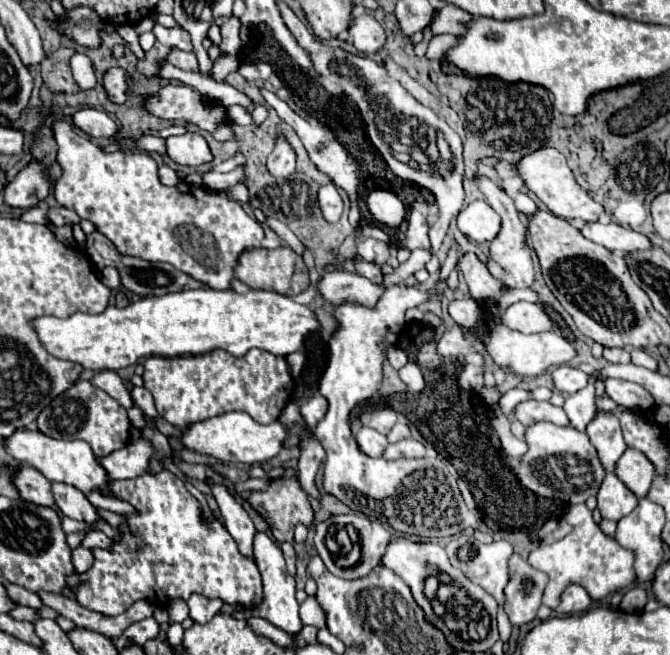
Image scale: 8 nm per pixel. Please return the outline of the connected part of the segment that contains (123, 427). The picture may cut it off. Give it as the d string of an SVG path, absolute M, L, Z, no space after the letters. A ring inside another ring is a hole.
M77 381L63 395L55 397L37 417L37 429L53 439L87 441L95 453L95 457L107 457L109 453L125 447L129 443L129 417L123 405L119 405L111 395L91 385L91 381Z

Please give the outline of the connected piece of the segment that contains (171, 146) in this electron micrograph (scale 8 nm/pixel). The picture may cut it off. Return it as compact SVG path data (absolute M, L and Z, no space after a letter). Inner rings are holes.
M197 133L169 137L167 139L167 155L177 165L193 165L193 167L205 165L213 159L205 137L201 137Z

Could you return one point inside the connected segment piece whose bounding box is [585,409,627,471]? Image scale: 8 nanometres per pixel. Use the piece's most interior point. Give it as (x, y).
(604, 431)

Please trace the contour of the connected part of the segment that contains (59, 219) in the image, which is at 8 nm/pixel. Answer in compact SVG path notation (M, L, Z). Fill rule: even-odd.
M55 207L55 209L49 209L49 221L51 221L55 227L61 227L61 225L79 223L79 217L77 217L71 209L65 209L65 207Z

